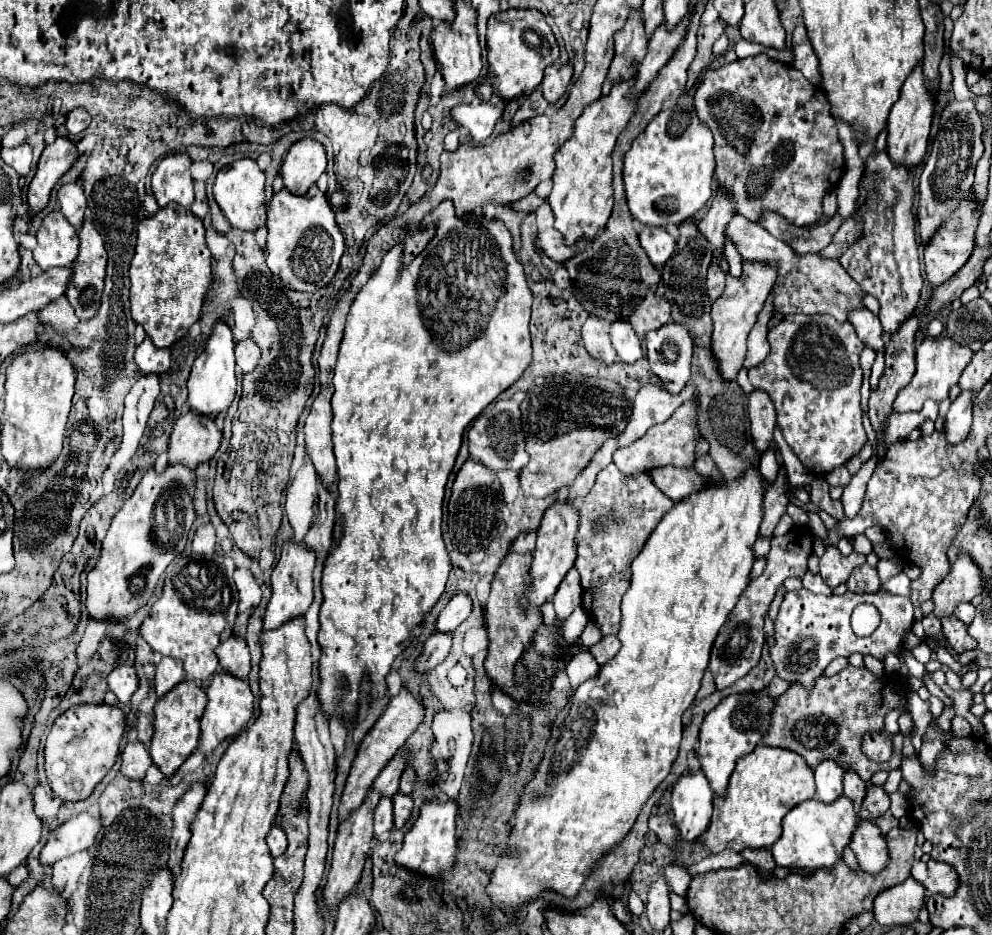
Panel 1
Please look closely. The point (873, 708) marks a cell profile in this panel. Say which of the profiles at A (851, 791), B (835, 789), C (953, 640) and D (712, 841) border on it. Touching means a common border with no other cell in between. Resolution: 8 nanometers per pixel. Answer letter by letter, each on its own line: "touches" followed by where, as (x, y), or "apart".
A: touches (857, 773)
B: touches (830, 760)
C: apart
D: touches (791, 751)

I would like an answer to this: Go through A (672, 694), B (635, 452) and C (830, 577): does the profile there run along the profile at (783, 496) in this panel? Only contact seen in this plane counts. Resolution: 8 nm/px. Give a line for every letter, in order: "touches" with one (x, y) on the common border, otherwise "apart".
A: touches (763, 510)
B: apart
C: apart

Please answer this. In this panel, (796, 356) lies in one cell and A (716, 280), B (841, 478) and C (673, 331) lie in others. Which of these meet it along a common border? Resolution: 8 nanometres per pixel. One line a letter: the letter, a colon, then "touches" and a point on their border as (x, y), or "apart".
A: apart
B: touches (833, 469)
C: apart

